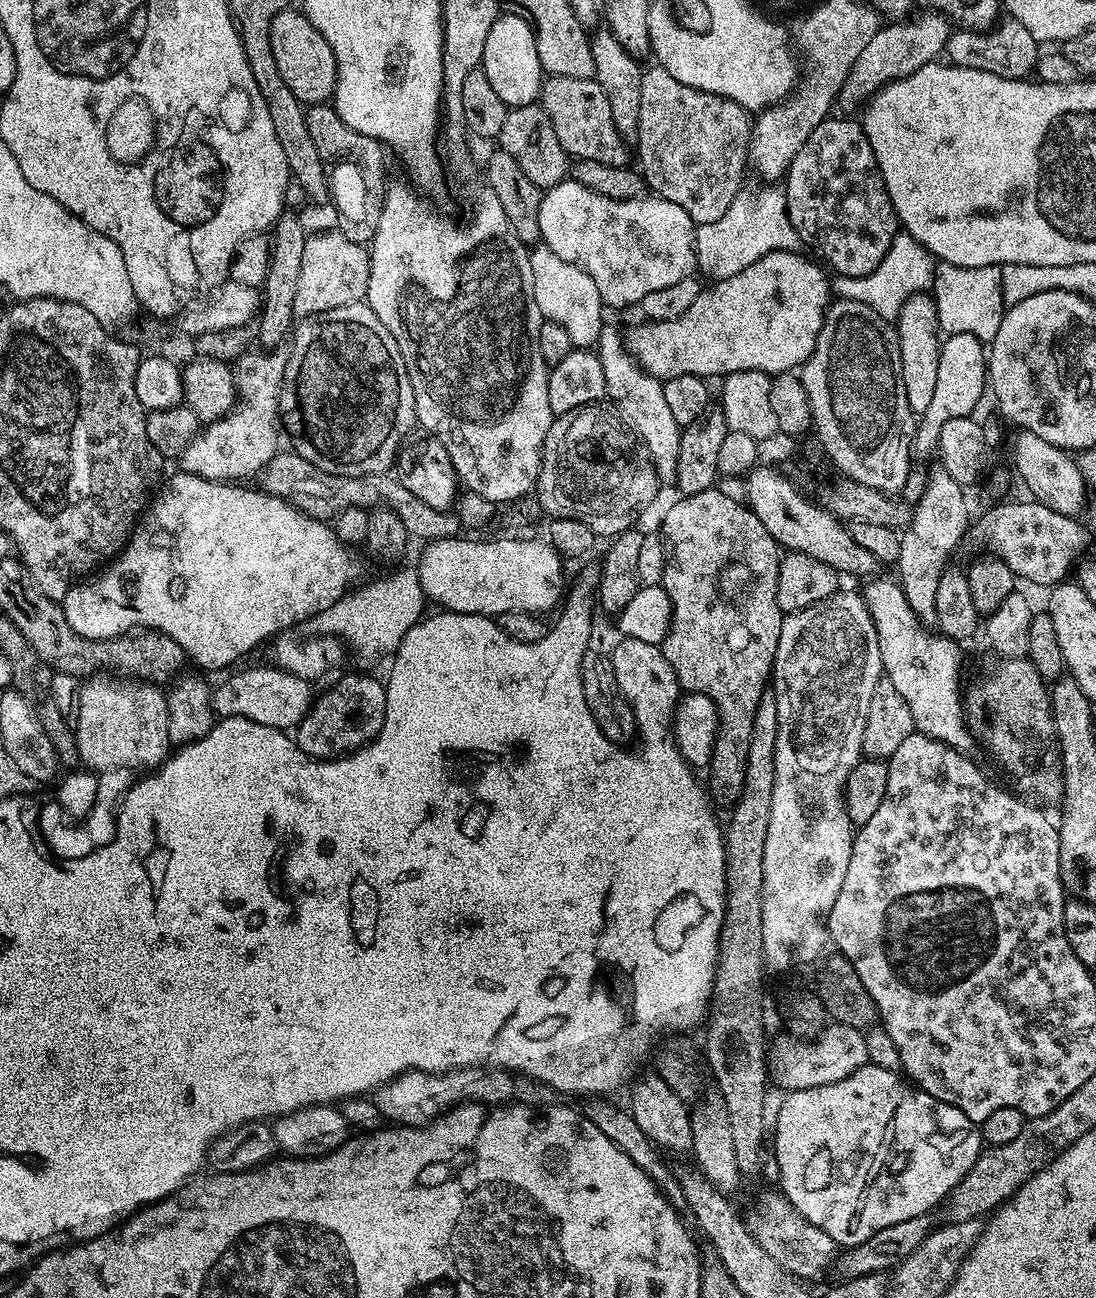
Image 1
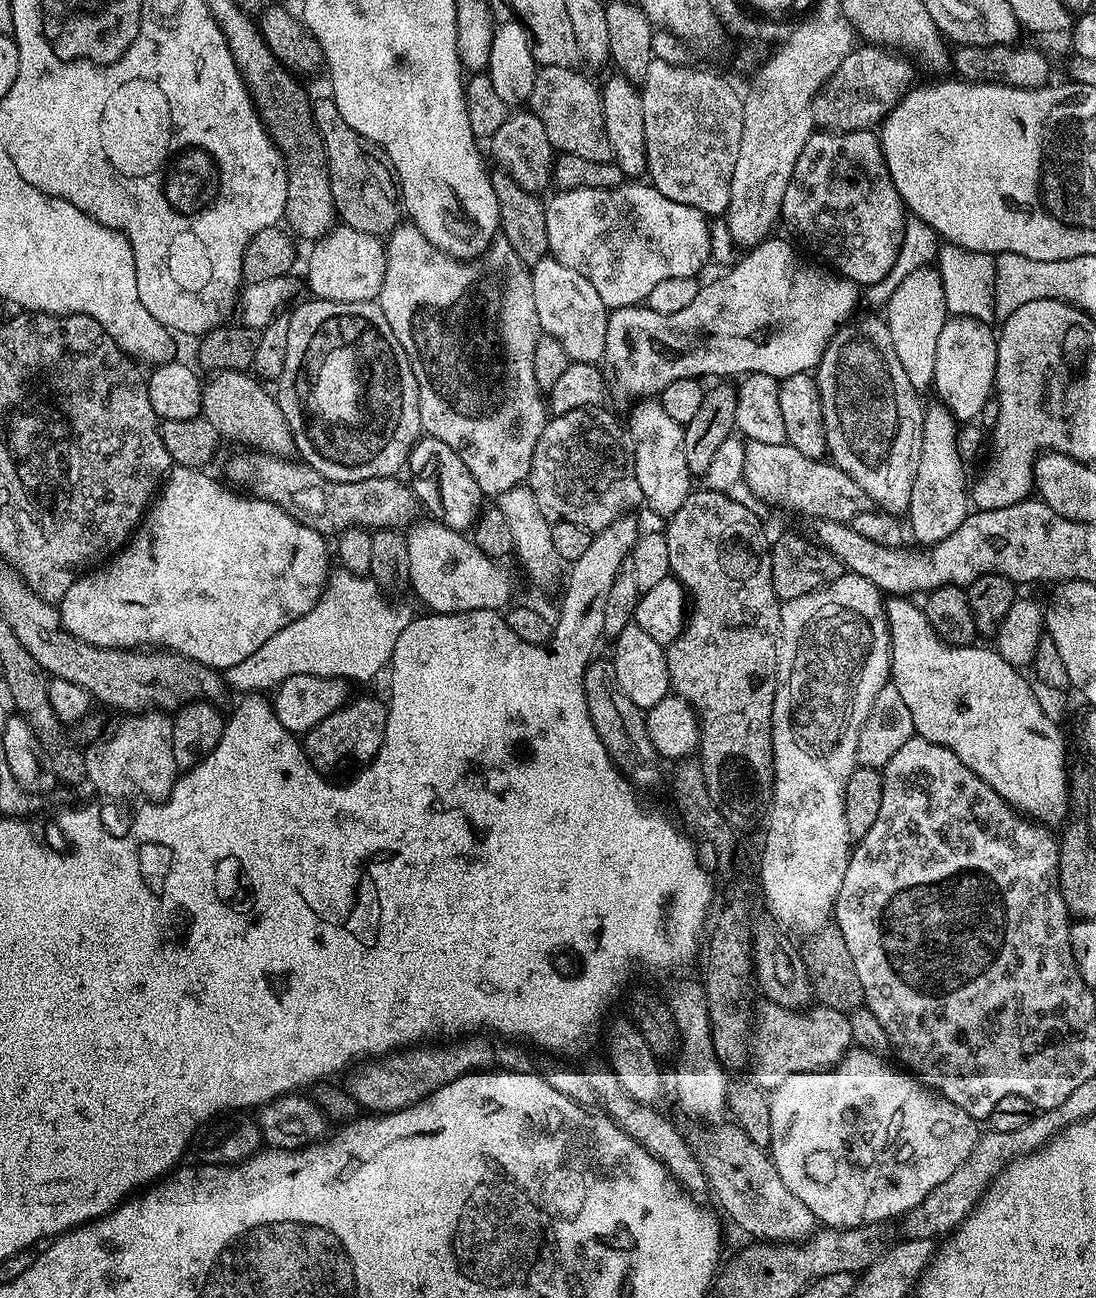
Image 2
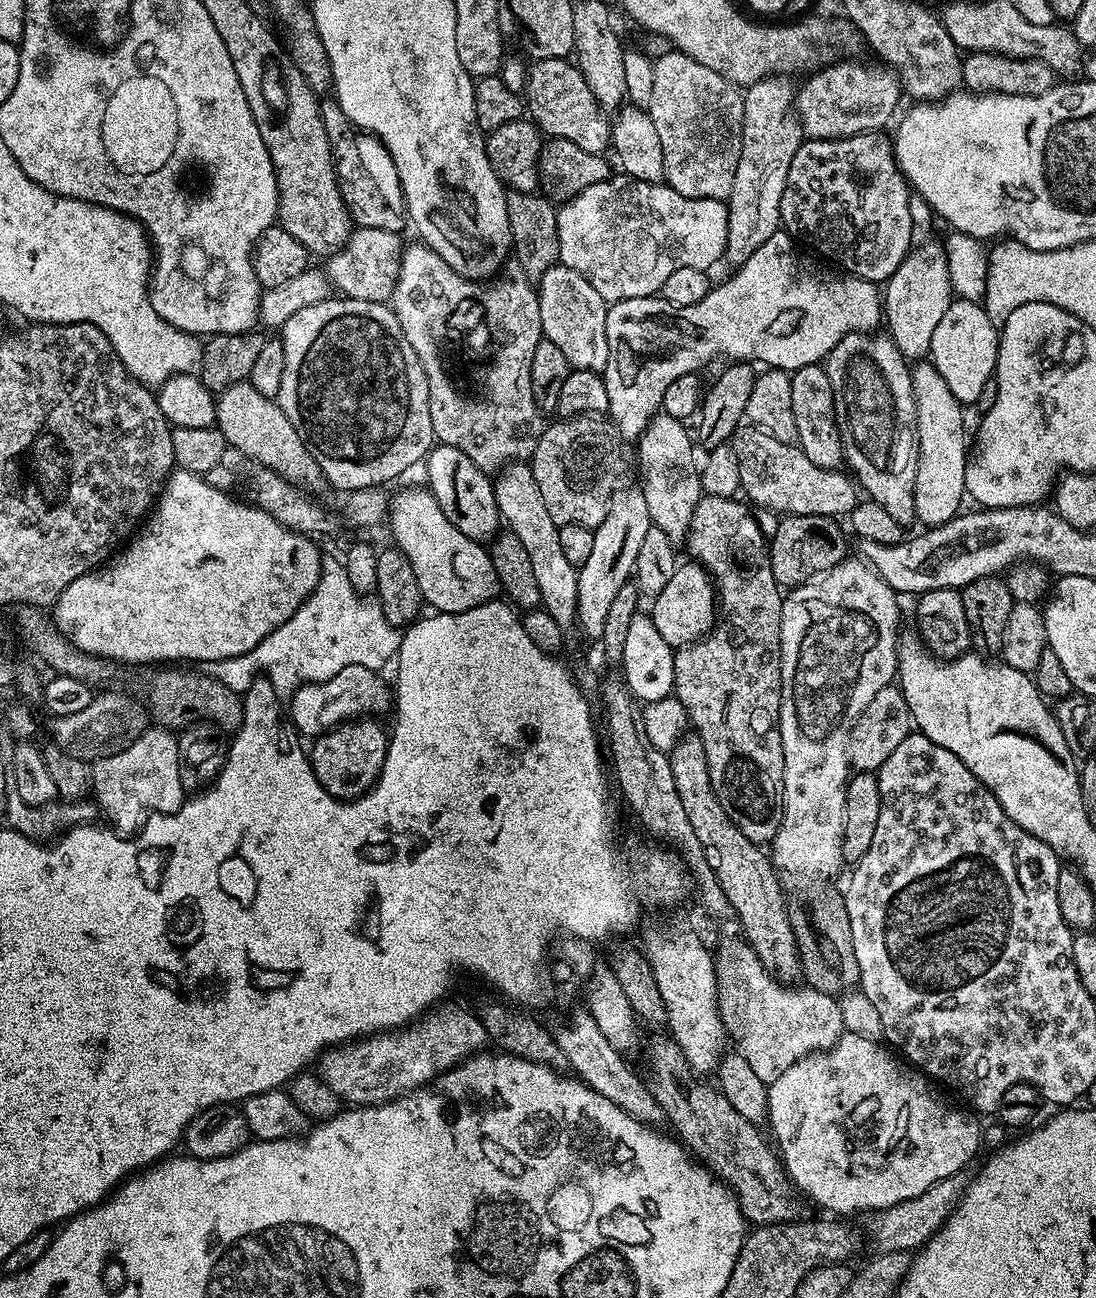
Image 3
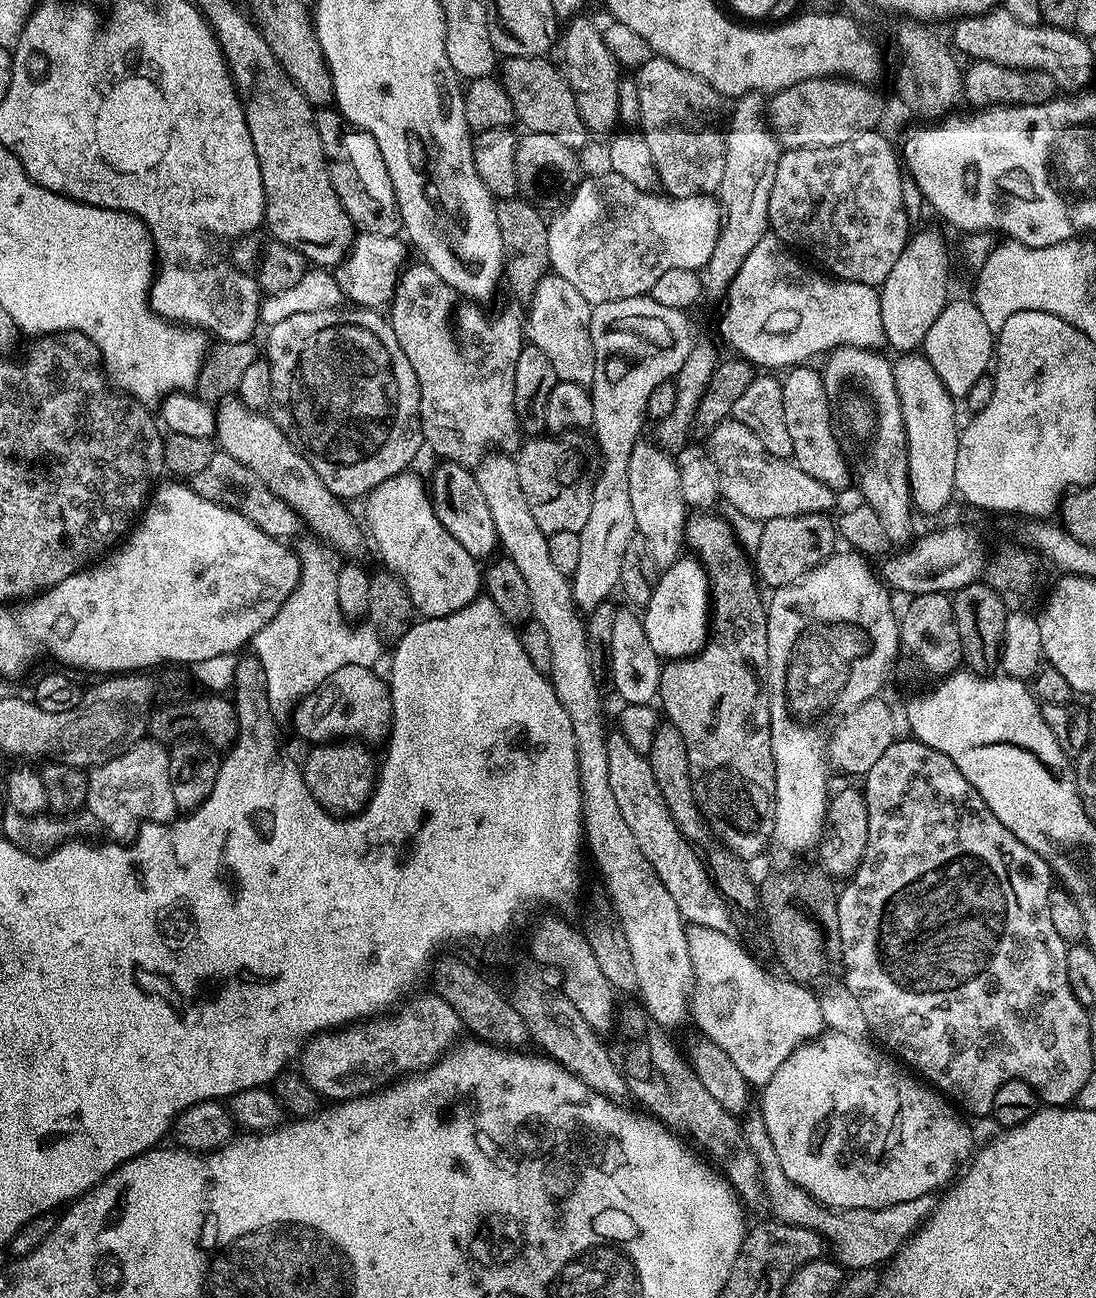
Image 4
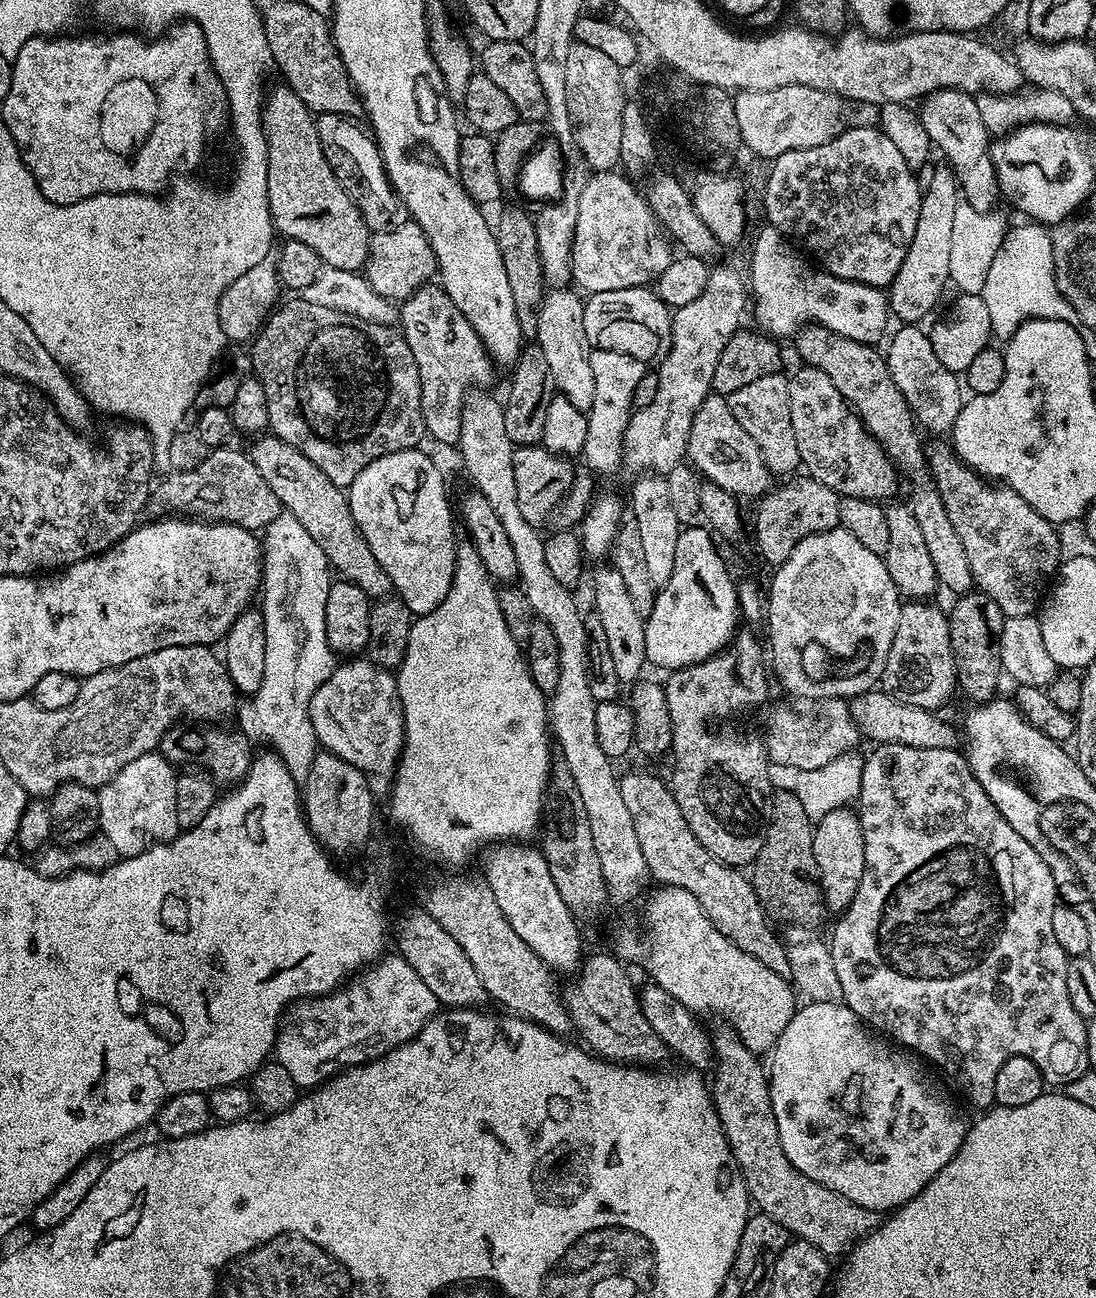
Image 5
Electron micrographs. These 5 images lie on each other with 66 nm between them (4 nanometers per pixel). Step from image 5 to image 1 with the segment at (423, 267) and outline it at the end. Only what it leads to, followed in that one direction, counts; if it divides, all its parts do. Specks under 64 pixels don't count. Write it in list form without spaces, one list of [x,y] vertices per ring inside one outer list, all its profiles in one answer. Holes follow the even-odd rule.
[[[320,232],[317,236],[314,234],[308,236],[308,241],[306,242],[306,246],[302,250],[302,271],[298,273],[298,290],[294,290],[294,306],[292,307],[293,317],[303,318],[306,316],[313,316],[314,314],[318,314],[319,312],[325,312],[326,310],[330,310],[331,308],[337,308],[338,306],[342,306],[343,304],[354,304],[360,301],[363,301],[368,294],[368,279],[370,278],[370,266],[372,265],[370,259],[370,252],[367,247],[364,248],[360,244],[355,244],[354,241],[351,240],[348,236],[343,236],[340,232]]]

